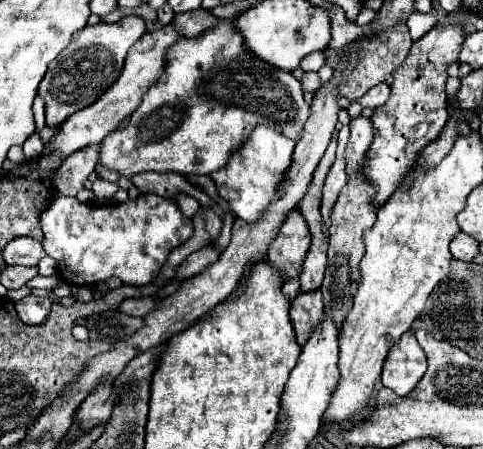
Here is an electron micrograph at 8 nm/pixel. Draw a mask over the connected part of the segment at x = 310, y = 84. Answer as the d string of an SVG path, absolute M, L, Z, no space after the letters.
M305 72L303 78L301 78L301 88L303 88L303 92L313 92L315 94L321 88L317 72Z

